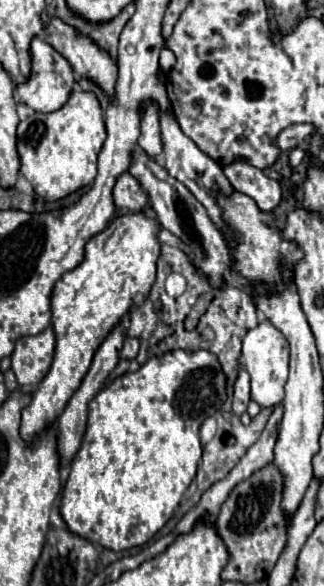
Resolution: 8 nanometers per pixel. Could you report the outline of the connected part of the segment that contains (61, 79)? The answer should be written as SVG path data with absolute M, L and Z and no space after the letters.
M34 37L30 43L30 59L32 59L32 69L30 69L28 79L16 85L18 99L34 111L42 111L42 113L58 111L68 101L68 95L76 81L70 63L50 43L42 41L40 37Z

